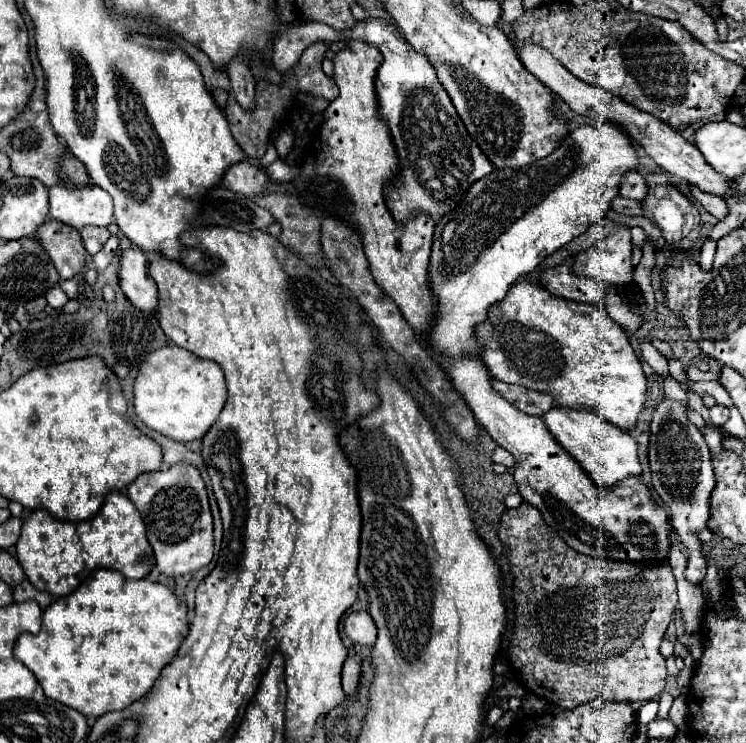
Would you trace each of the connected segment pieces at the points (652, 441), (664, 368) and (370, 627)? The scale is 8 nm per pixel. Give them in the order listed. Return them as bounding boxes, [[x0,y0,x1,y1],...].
[[649,397,715,585],[640,338,669,377],[343,611,377,645]]

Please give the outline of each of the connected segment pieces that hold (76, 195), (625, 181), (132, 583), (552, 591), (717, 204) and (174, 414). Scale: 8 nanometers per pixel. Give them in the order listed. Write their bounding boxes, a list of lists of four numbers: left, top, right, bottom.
[[49,185,113,229],[619,171,647,201],[15,569,189,717],[499,501,677,709],[691,187,729,219],[133,343,227,443]]

